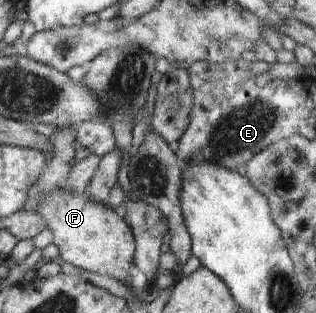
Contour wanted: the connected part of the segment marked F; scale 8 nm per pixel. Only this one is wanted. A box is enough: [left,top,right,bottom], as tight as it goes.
[37,186,136,282]

